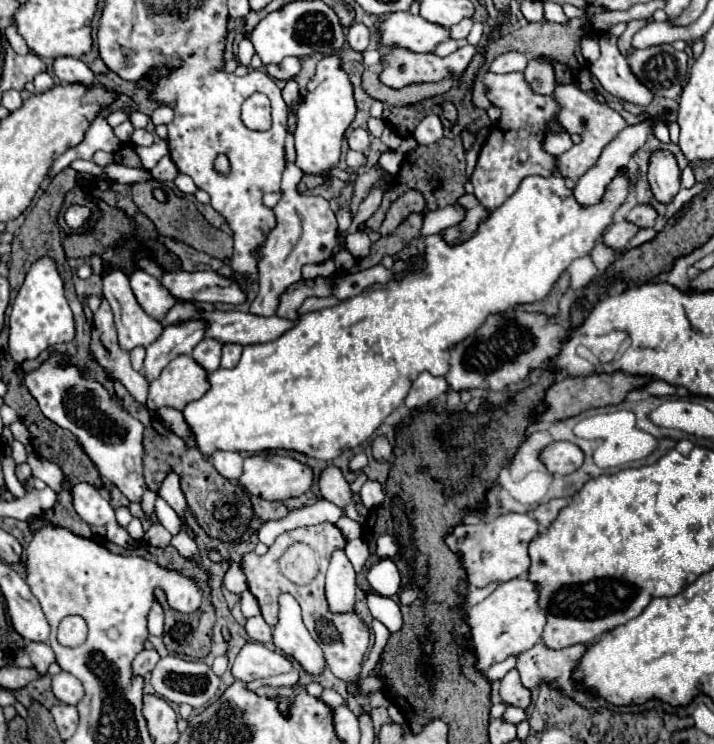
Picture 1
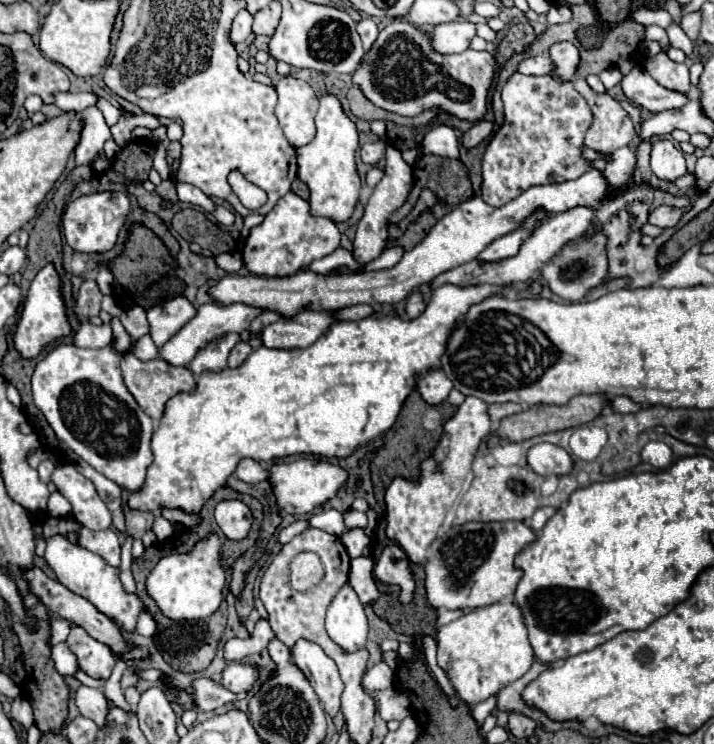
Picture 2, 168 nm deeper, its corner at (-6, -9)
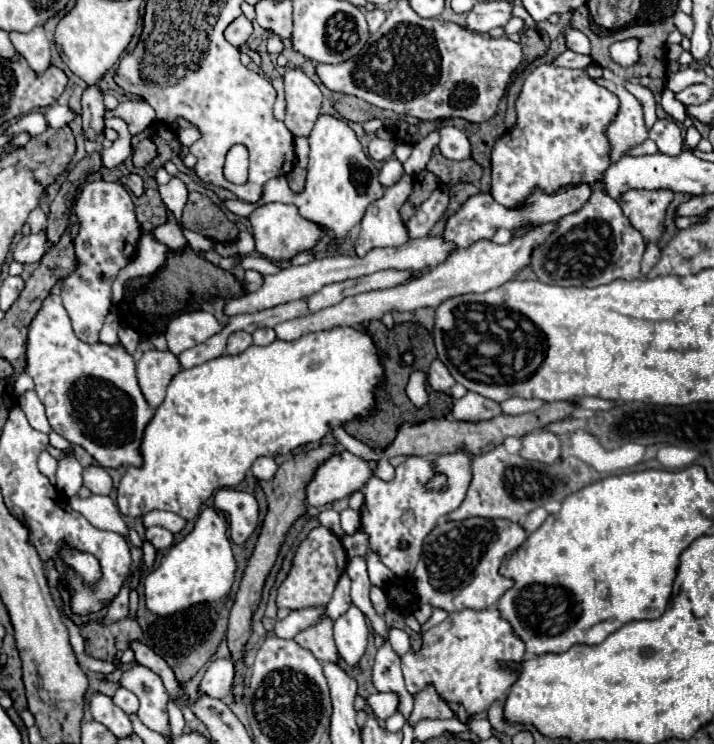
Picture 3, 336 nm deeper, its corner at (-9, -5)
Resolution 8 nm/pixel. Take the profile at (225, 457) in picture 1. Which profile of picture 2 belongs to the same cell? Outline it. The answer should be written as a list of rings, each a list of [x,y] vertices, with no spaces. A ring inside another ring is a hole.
[[[245,458],[245,460],[241,460],[241,462],[237,464],[235,476],[237,476],[239,480],[247,482],[247,484],[257,484],[257,482],[267,480],[267,472],[265,472],[265,468],[263,468],[259,462],[249,460],[249,458]]]

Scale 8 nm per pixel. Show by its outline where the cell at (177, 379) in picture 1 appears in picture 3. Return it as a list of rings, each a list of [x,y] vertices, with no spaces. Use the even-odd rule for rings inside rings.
[[[148,350],[142,354],[142,358],[136,364],[136,374],[142,394],[152,408],[158,408],[162,404],[166,388],[174,378],[174,374],[178,372],[180,372],[180,362],[172,352]]]

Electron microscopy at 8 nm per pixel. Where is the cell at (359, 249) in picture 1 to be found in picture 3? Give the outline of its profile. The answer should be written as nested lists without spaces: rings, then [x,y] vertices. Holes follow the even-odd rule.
[[[408,174],[390,188],[384,196],[372,202],[360,222],[360,234],[356,240],[356,256],[364,256],[372,248],[400,246],[408,242],[408,226],[400,216],[400,206],[412,192],[412,178]]]

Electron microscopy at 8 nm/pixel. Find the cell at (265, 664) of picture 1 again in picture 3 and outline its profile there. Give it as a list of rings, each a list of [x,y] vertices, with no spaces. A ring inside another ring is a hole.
[[[228,658],[212,660],[198,684],[198,694],[210,696],[210,698],[224,698],[232,688],[232,680],[234,680],[232,660]]]

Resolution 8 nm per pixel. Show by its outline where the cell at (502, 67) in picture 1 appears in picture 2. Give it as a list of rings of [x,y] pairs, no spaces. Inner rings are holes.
[[[547,54],[541,56],[533,56],[533,58],[525,58],[523,62],[519,62],[517,72],[519,74],[529,74],[529,76],[539,76],[539,74],[549,74],[553,68],[553,62]]]

